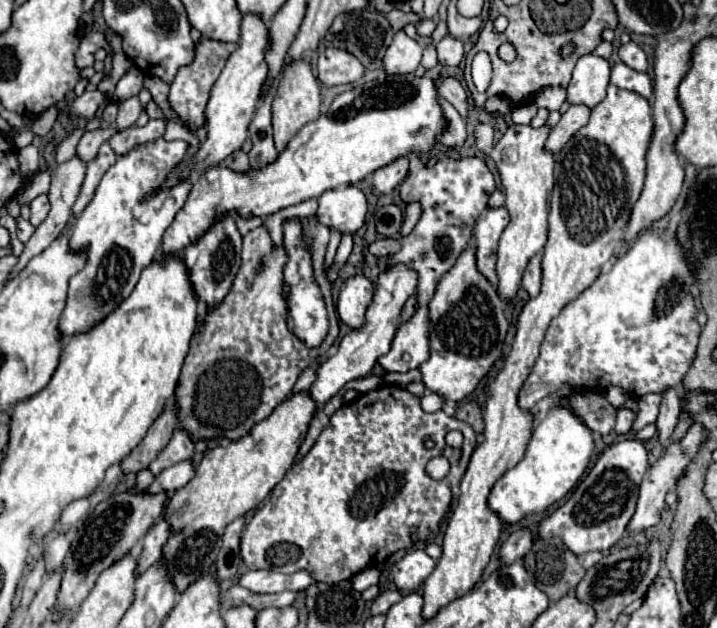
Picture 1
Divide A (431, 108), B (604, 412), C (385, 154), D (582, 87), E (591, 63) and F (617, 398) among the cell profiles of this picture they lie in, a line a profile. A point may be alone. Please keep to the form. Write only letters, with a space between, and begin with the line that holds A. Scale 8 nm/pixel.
A C
B
D E
F

